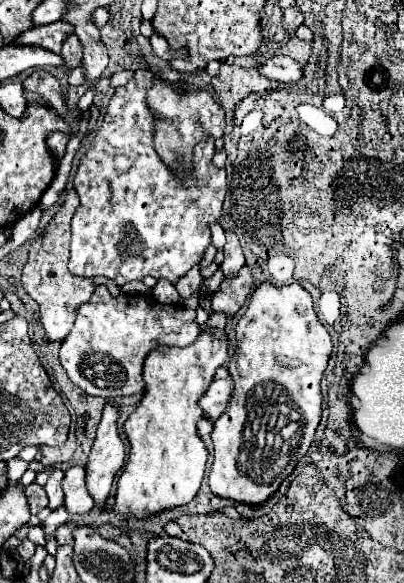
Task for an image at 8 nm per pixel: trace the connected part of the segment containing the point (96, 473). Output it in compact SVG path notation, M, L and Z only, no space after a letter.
M107 403L87 461L87 489L99 505L107 501L113 479L125 463L125 447L117 431L117 419L119 409L113 403Z

